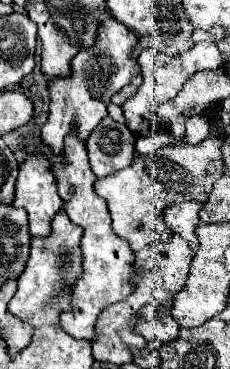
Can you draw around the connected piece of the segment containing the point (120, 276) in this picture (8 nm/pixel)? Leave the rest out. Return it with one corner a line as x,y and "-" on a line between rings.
75,135
71,139
65,139
67,151
63,155
51,155
49,147
43,147
43,141
39,137
21,137
21,145
27,155
45,155
51,161
51,173
55,175
59,197
63,199
63,209
67,217
83,227
81,237
81,251
83,251
83,275
75,281
73,287
73,311
61,315
63,329
75,337
75,339
93,339
95,337
95,319
97,315
111,303
125,299
133,291
131,277
131,263
133,263
133,251
127,241
119,239
111,229
111,217
107,211
107,203
95,193
93,183
95,175
91,171
85,143
79,143

